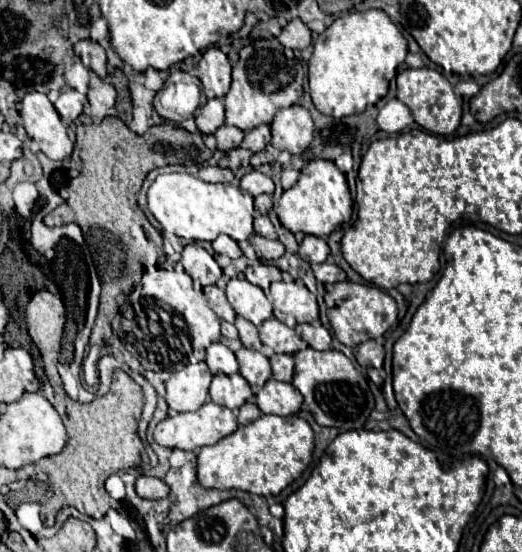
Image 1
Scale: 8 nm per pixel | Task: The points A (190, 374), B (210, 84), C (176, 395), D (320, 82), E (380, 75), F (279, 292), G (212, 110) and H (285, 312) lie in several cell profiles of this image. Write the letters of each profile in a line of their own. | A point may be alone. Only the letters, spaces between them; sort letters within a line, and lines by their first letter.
A C
B
D E
F H
G

